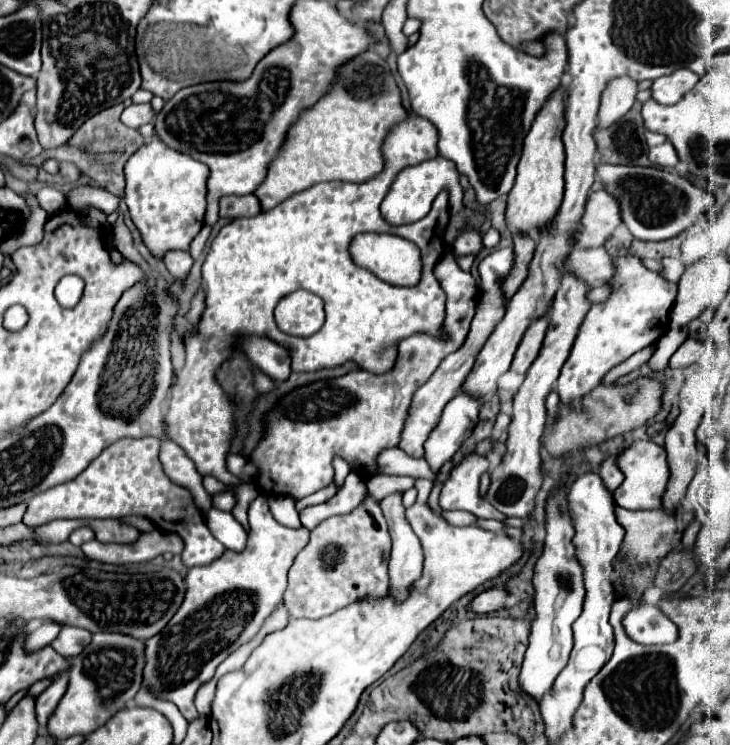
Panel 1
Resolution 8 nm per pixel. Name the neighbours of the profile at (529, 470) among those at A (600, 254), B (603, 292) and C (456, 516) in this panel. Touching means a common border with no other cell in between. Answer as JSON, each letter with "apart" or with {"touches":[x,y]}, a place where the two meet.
{"A":{"touches":[578,278]},"B":{"touches":[588,296]},"C":"apart"}

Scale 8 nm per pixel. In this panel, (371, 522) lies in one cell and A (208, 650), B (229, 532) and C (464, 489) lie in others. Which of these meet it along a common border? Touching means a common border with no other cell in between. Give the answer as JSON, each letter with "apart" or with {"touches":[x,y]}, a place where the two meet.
{"A":{"touches":[292,564]},"B":"apart","C":"apart"}

